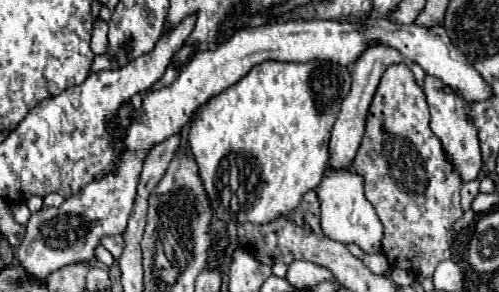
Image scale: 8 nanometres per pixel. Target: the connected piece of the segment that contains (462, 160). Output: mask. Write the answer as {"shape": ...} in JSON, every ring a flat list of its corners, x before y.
{"shape":[[431,75,425,77,425,95,431,111,431,129,439,137,443,151,447,159,451,161,453,169,461,175,463,181,477,179,479,169,481,169,481,151,479,151,479,141,477,141,477,129,469,121,467,113,469,107,459,95,447,95,443,93,443,83]]}

